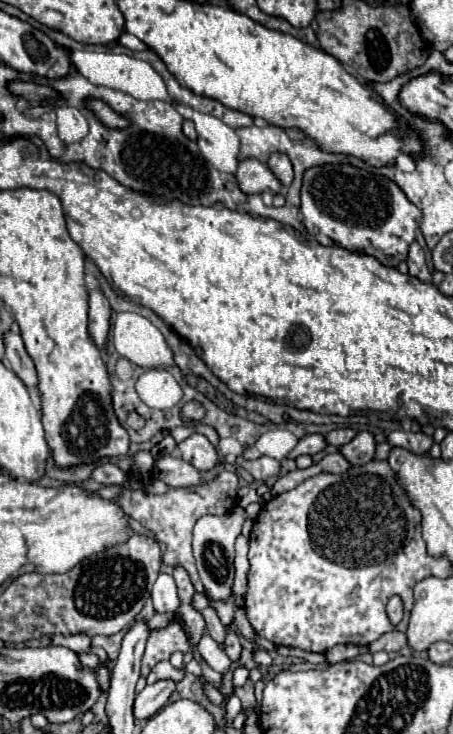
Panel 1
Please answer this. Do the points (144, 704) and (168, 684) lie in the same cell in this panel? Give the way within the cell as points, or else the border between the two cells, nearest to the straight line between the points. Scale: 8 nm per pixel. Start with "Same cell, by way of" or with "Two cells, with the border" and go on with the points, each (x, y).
Same cell, by way of (153, 704), (166, 692)

